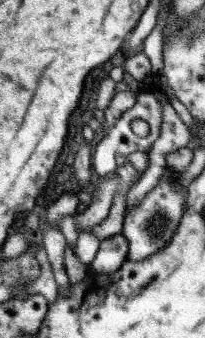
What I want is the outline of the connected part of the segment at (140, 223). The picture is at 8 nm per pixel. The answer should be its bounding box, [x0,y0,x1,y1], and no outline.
[121,169,188,261]

